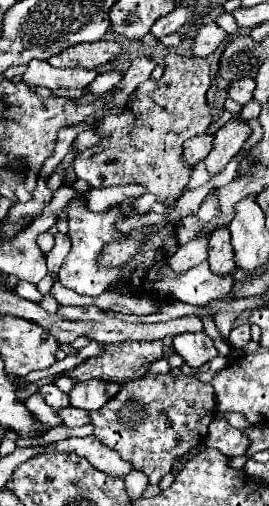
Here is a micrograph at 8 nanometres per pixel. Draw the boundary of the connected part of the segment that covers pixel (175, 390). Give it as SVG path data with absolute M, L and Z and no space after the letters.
M170 369L164 375L144 375L142 379L134 379L122 385L116 397L112 397L100 411L90 411L94 437L110 449L116 449L126 461L148 475L152 485L158 485L160 479L170 473L172 461L184 453L188 453L196 443L202 443L208 435L208 425L216 417L216 395L214 387L198 381L196 377L180 373L180 369Z

